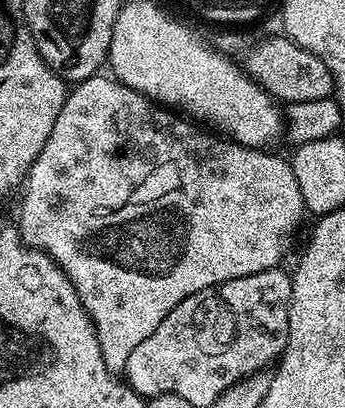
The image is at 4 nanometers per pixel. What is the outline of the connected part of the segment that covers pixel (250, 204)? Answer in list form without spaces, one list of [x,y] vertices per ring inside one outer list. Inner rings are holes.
[[[108,75],[88,77],[71,86],[67,99],[62,103],[62,111],[58,111],[58,119],[54,119],[50,139],[46,139],[38,159],[34,159],[34,163],[28,168],[27,178],[22,185],[23,191],[20,221],[18,220],[20,237],[31,249],[41,249],[43,253],[50,254],[58,267],[62,267],[94,323],[106,367],[117,375],[124,373],[134,347],[138,347],[142,339],[150,339],[158,323],[162,323],[162,319],[166,319],[166,315],[170,315],[170,311],[174,311],[174,307],[178,307],[182,299],[203,289],[225,285],[230,279],[277,268],[300,220],[306,217],[302,190],[298,187],[298,179],[294,179],[291,160],[284,158],[283,161],[282,158],[275,157],[272,151],[248,149],[223,136],[213,135],[199,124],[177,115],[167,107],[161,107],[157,102],[143,97],[138,91]]]

